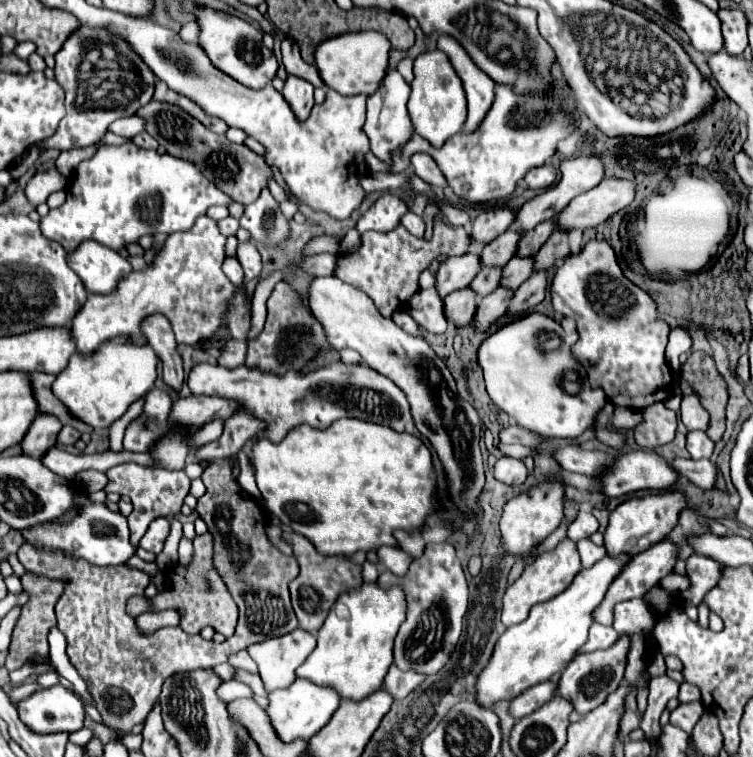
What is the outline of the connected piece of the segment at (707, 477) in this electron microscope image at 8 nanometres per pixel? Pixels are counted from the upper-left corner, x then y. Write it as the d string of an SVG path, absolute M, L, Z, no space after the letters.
M673 458L671 460L673 470L679 476L689 478L695 486L699 486L701 490L711 490L717 478L717 470L715 464L711 464L709 460L691 460L691 458Z

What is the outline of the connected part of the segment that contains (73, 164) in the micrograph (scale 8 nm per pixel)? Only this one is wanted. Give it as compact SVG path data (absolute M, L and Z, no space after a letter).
M102 143L87 146L87 148L75 148L75 150L65 150L59 154L59 158L55 160L55 166L59 172L63 172L65 176L71 176L73 170L79 166L79 162L83 162L85 158L91 158L95 154L95 150L101 146Z

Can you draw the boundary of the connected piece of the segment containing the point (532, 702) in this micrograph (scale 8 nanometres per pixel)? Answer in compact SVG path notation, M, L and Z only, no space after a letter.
M547 680L547 682L535 684L535 686L527 688L525 692L521 692L521 696L517 696L511 702L511 712L513 712L515 720L519 720L519 718L535 712L537 708L541 708L553 696L557 696L557 680Z

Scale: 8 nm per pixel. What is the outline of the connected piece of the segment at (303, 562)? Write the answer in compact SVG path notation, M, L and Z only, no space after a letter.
M283 532L281 538L291 544L293 548L293 556L299 562L299 576L289 584L291 590L291 602L293 602L293 610L299 618L299 628L307 630L307 632L317 632L327 614L329 608L335 604L337 596L349 588L357 588L363 580L361 576L361 566L353 564L347 556L321 556L313 544L309 544L309 540L305 540L305 536L301 534L293 534L293 532Z

